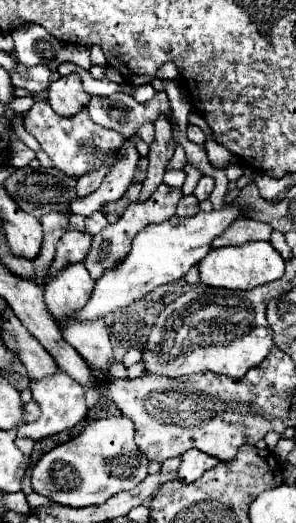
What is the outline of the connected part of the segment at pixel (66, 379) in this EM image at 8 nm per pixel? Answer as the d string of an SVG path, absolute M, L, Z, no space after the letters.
M56 371L54 375L48 375L40 381L30 383L30 391L32 391L32 401L40 407L40 417L34 423L18 427L18 437L30 437L30 439L38 441L48 435L72 429L76 423L80 423L84 419L84 415L88 411L86 403L84 403L84 387L80 387L80 383L76 383L64 371Z

